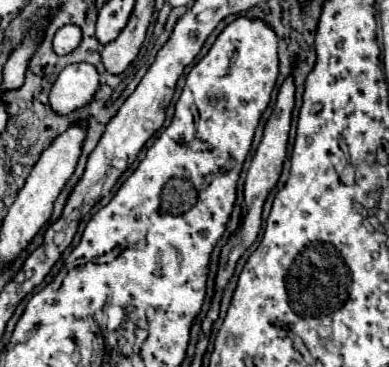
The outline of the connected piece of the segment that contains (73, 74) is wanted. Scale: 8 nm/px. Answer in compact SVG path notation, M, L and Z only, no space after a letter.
M78 63L68 65L60 71L58 79L50 89L50 107L58 115L68 115L76 109L86 107L100 87L100 75L94 65Z

